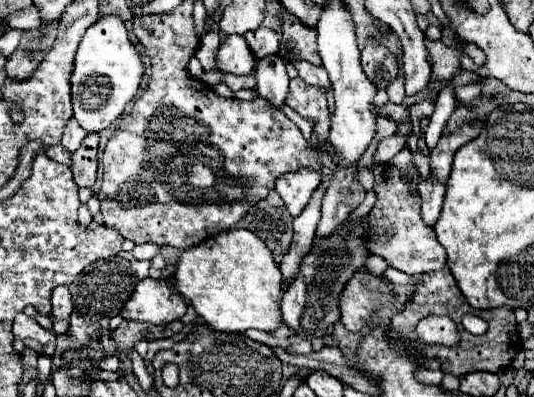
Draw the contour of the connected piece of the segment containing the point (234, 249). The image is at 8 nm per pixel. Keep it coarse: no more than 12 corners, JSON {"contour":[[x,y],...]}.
{"contour":[[247,229],[207,235],[173,283],[217,331],[273,333],[283,283]]}

